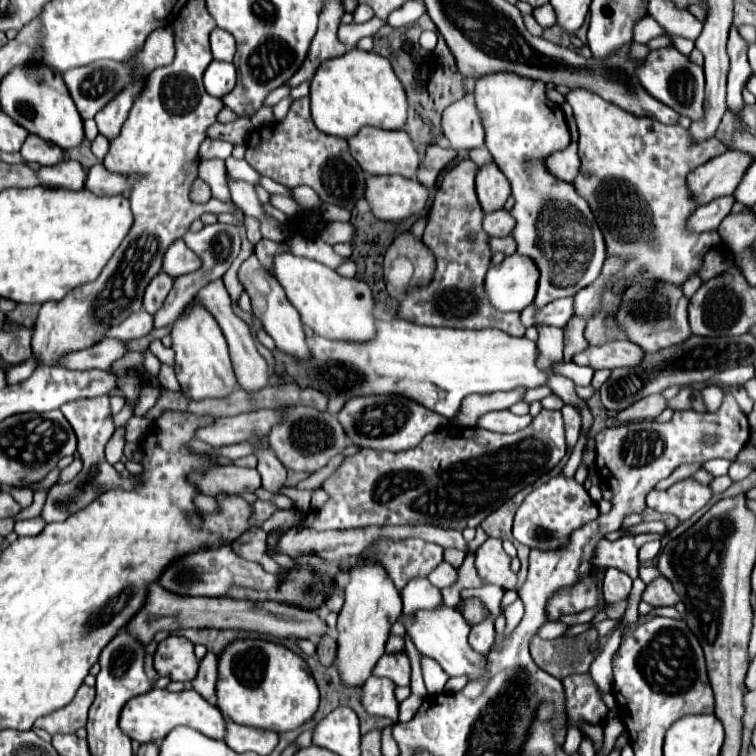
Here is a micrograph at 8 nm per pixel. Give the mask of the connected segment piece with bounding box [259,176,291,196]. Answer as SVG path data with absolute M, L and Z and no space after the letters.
M261 176L261 178L259 178L259 184L261 184L261 186L263 186L263 188L269 192L269 194L285 194L285 196L291 196L287 186L283 186L283 184L277 184L277 182L269 180L267 176Z

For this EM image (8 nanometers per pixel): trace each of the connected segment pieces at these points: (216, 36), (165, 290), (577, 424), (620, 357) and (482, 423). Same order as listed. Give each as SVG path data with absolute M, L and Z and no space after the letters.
M215 28L211 32L211 52L215 60L223 60L223 62L233 62L235 56L235 38L221 28Z
M159 272L159 274L151 280L151 284L147 286L147 290L145 290L143 308L145 308L149 314L155 314L157 308L163 306L165 298L167 298L167 294L169 294L169 290L171 290L171 286L173 286L173 278L171 278L169 274L165 274L165 272Z
M563 406L561 408L563 420L565 420L565 438L567 438L567 450L571 452L579 440L579 430L581 430L581 416L579 410L573 406Z
M609 342L601 348L587 348L573 358L577 364L589 364L595 370L601 368L621 368L621 366L637 366L643 364L645 352L641 346L633 342Z
M503 410L503 412L491 412L491 414L485 414L479 418L479 428L485 428L485 430L491 430L491 432L501 432L501 434L511 434L511 432L517 432L517 430L523 430L525 426L529 426L531 422L531 416L517 416L509 410Z

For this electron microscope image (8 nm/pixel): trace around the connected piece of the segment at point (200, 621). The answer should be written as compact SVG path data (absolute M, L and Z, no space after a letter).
M151 584L149 594L145 600L145 606L139 610L139 614L127 624L127 630L131 636L137 636L141 644L149 644L153 636L159 630L177 630L177 628L247 628L257 630L263 634L271 634L277 638L313 638L313 636L325 636L327 624L325 620L311 610L275 602L275 600L263 600L263 602L251 602L251 600L233 600L229 596L223 598L195 598L195 596L177 596L161 584Z

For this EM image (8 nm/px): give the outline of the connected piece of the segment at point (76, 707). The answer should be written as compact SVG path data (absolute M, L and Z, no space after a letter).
M81 684L75 698L67 706L59 708L55 714L39 718L35 722L35 728L43 728L51 736L55 736L55 734L75 734L79 728L86 725L89 706L91 706L93 698L95 698L95 688Z

